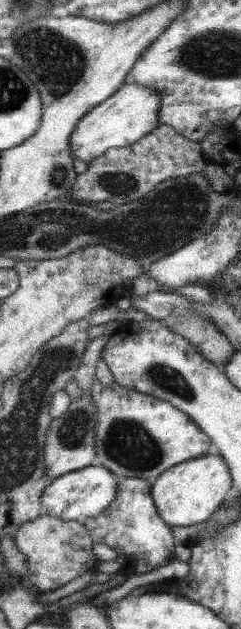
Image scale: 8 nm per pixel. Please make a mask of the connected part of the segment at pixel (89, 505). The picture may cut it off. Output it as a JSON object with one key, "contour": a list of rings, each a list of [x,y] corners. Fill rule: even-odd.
{"contour":[[[88,465],[61,475],[43,491],[41,503],[43,514],[63,521],[83,521],[100,515],[115,498],[119,478],[103,466]]]}

